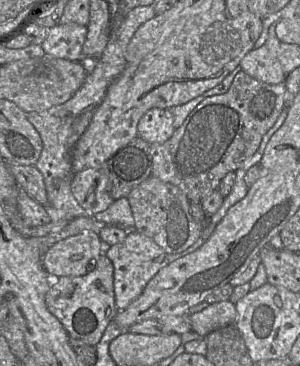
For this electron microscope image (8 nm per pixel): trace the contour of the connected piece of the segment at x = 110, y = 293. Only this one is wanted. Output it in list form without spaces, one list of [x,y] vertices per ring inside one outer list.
[[[102,253],[96,260],[95,268],[82,276],[61,276],[53,278],[45,295],[49,311],[61,322],[69,337],[96,346],[108,324],[119,312],[115,304],[114,265]]]

